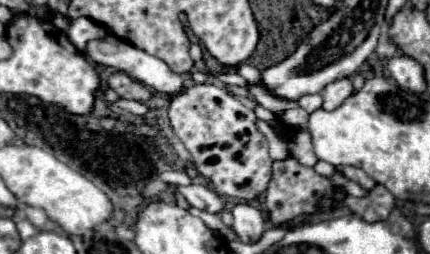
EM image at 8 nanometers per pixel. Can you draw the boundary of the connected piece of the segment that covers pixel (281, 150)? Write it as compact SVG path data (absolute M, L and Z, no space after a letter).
M256 120L256 128L268 138L268 152L272 154L272 160L284 160L290 152L288 152L288 146L286 146L286 142L282 142L280 140L280 136L264 122L264 120Z

